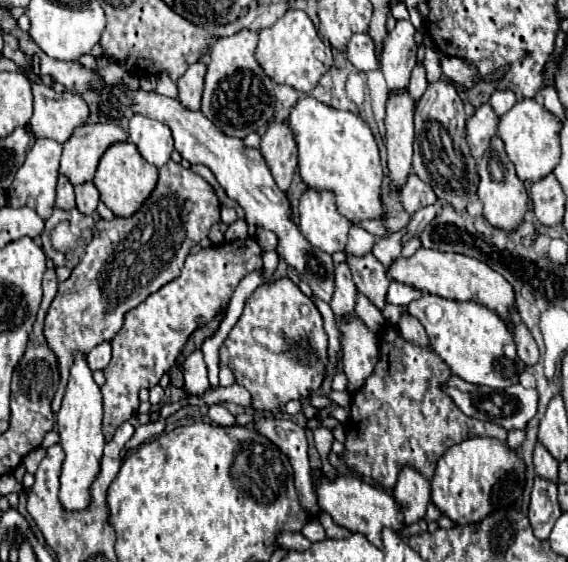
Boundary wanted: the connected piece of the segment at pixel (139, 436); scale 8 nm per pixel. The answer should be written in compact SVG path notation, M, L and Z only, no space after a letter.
M166 419L156 421L156 423L140 425L140 427L134 431L134 435L130 437L130 441L126 443L126 449L136 449L136 447L140 447L142 443L146 443L146 441L150 441L150 439L154 439L154 437L162 435L164 427L166 427Z

